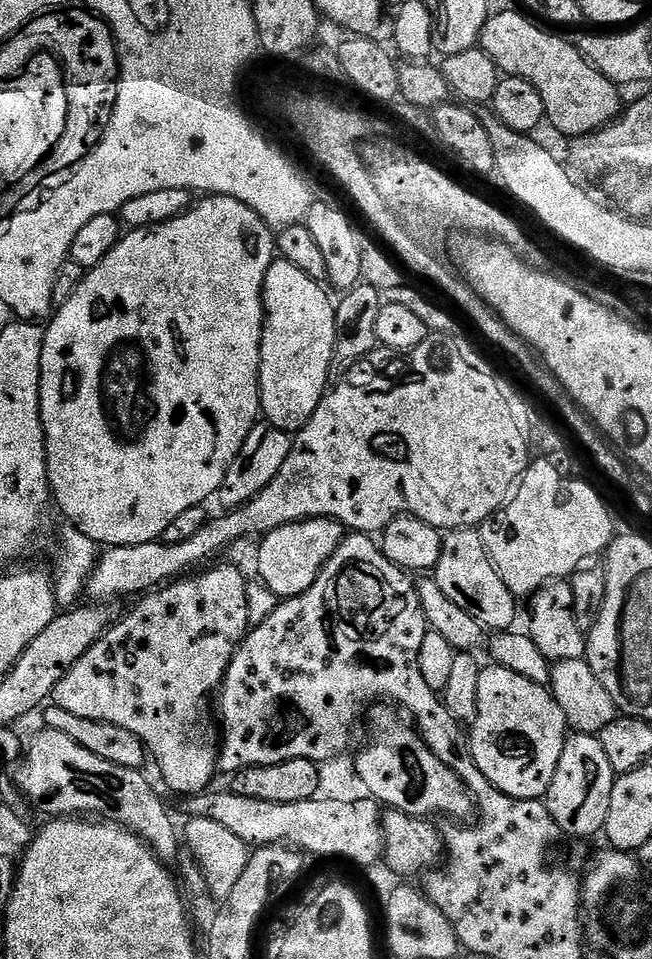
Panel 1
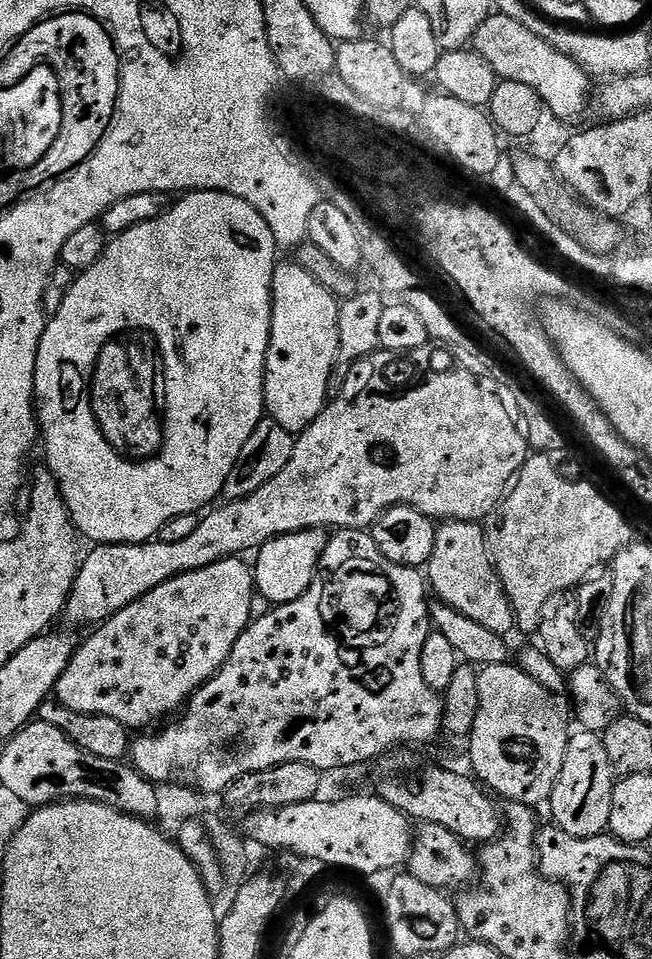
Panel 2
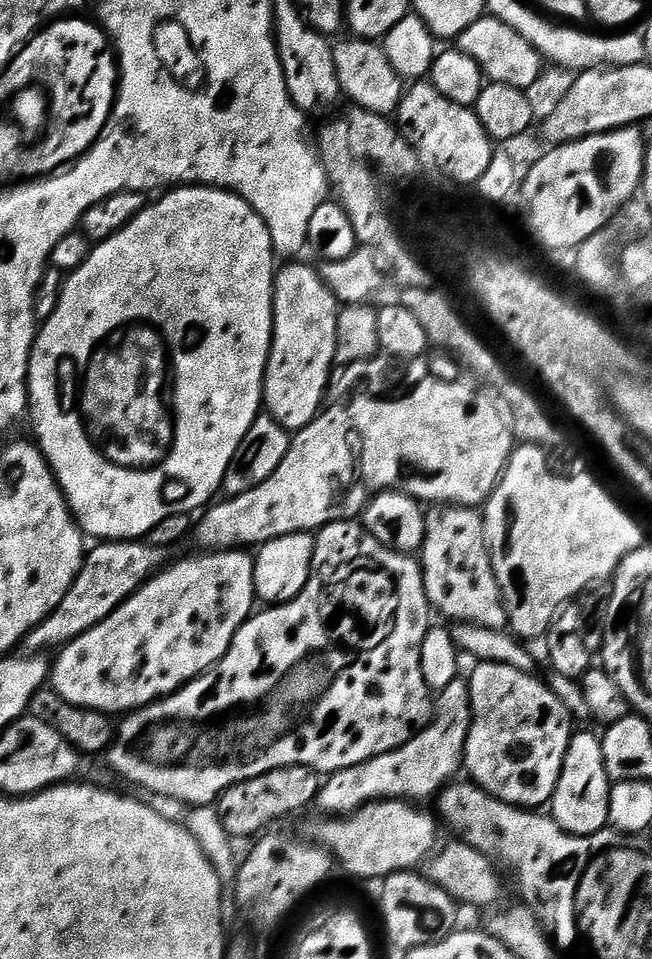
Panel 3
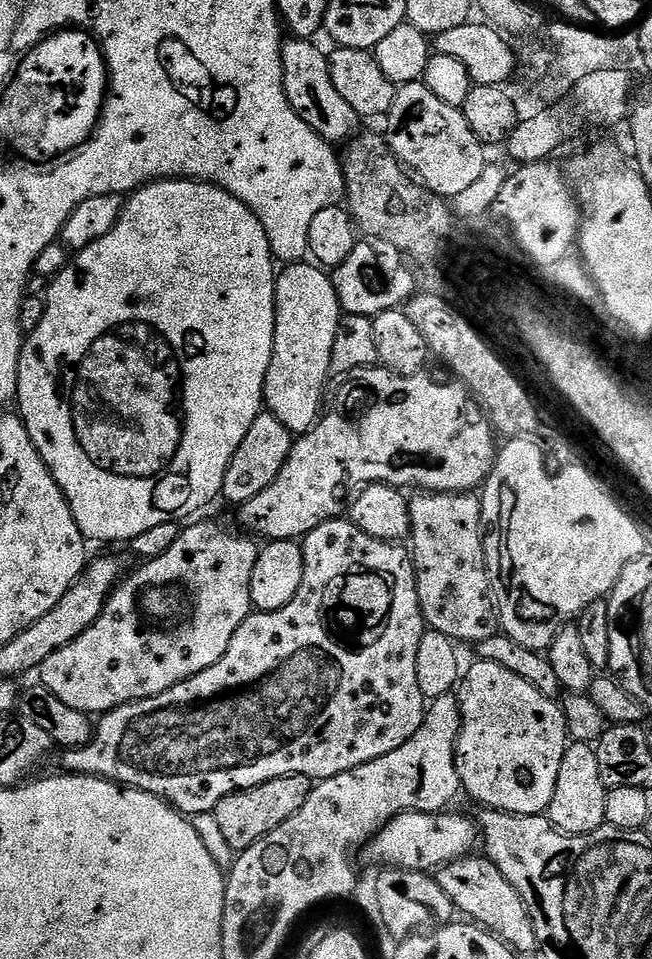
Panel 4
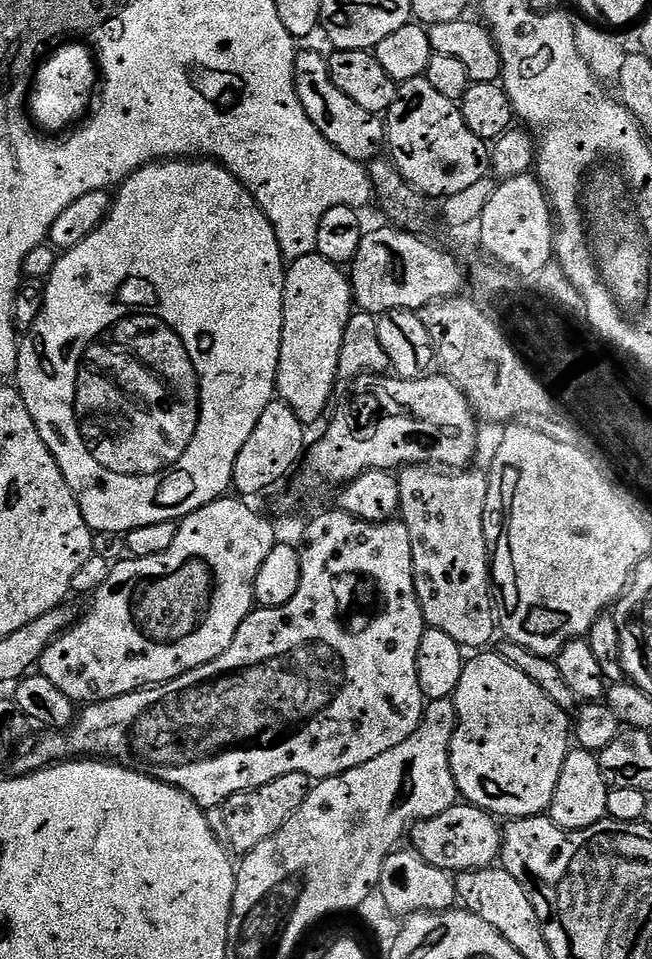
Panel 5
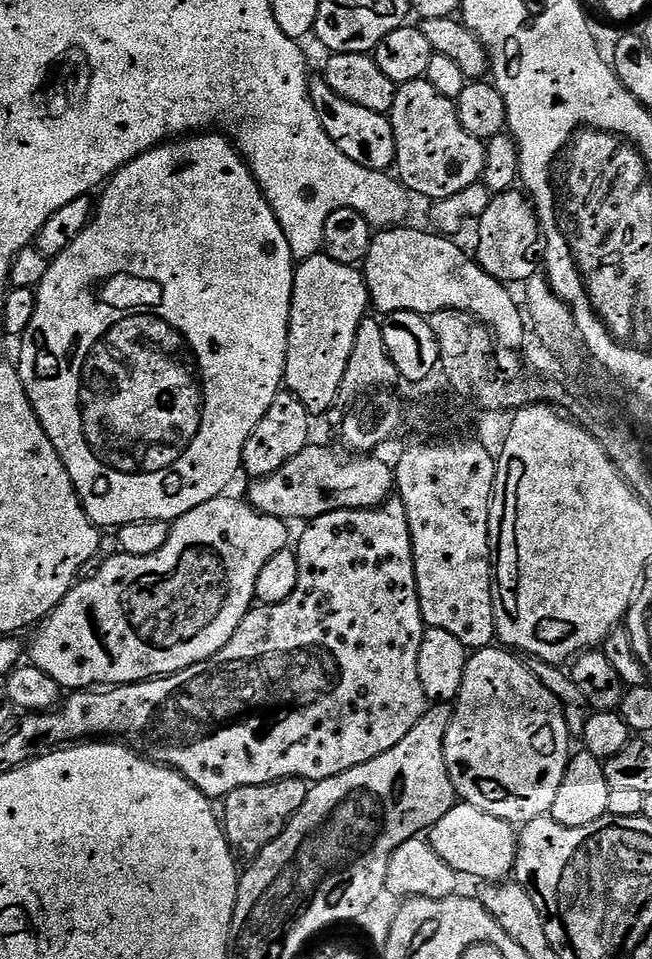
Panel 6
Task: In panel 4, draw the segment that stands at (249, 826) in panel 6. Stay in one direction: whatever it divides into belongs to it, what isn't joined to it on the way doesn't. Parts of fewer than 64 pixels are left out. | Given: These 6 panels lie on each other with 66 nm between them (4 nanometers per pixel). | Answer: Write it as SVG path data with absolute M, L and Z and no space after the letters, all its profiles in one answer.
M290 774L282 778L274 778L270 782L262 782L262 786L243 788L240 792L231 792L218 802L215 810L216 822L221 829L223 843L243 850L264 840L266 834L278 830L286 818L294 818L302 806L306 806L306 798L310 798L314 787L311 776Z

